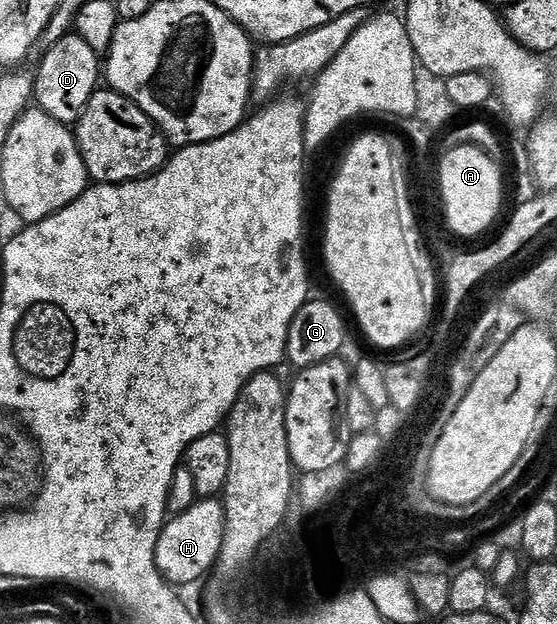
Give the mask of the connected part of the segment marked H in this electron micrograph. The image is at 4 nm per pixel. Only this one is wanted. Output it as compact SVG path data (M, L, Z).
M202 498L183 514L172 516L158 535L154 561L162 577L174 587L189 585L214 568L224 537L224 507L218 498Z

